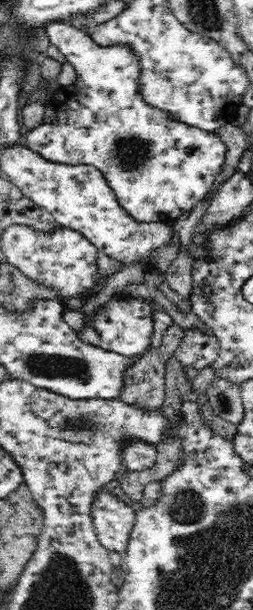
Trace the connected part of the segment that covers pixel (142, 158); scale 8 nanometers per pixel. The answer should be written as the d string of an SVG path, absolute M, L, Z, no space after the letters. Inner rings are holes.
M64 23L50 24L47 35L68 63L75 66L80 81L62 85L45 107L44 123L23 135L23 142L37 151L44 159L56 163L95 165L108 180L121 208L138 223L162 223L174 225L182 215L188 215L192 207L212 189L212 183L226 161L226 145L211 131L174 121L169 114L149 107L138 94L138 58L132 50L120 46L102 47L90 35Z

